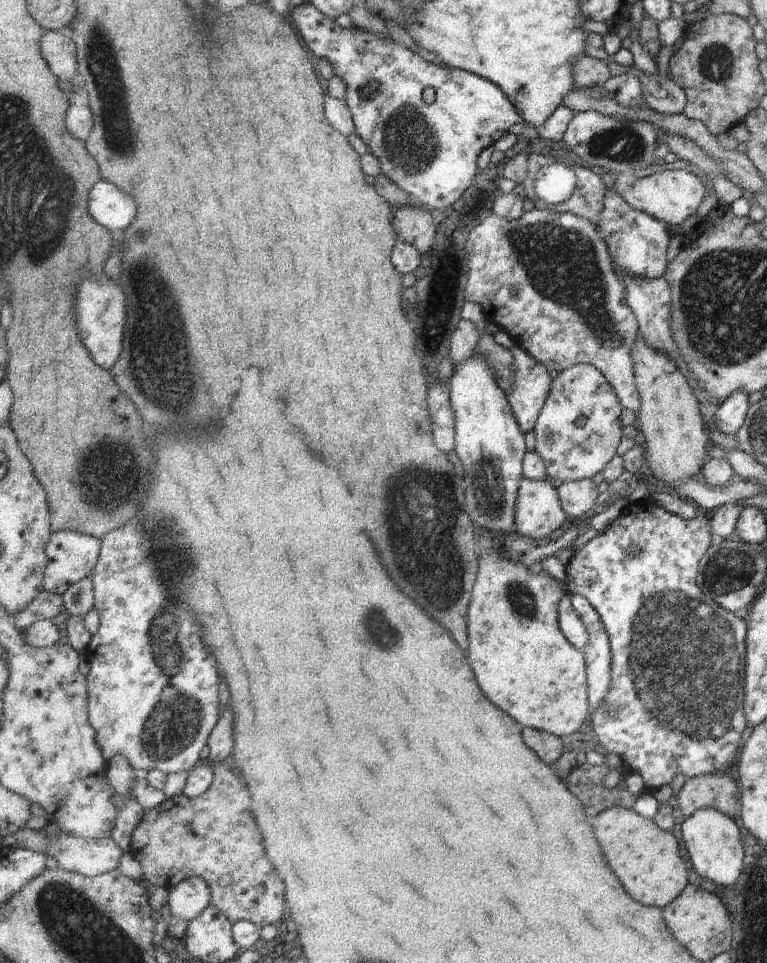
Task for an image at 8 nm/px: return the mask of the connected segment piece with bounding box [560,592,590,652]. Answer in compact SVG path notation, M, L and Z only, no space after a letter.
M567 592L560 604L560 627L569 642L584 652L590 641L590 634L581 620L580 614L573 606L572 595Z

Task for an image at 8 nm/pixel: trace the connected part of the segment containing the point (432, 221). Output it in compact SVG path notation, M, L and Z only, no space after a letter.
M395 207L395 228L399 238L407 241L424 255L434 247L438 218L423 207Z

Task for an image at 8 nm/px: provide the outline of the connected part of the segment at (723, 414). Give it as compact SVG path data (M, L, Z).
M736 390L725 398L714 412L718 431L726 435L734 435L745 420L748 406L747 394L742 390Z

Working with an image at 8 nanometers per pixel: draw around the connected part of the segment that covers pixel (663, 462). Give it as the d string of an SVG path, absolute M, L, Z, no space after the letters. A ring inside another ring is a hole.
M639 337L632 357L636 367L636 381L642 405L637 412L640 418L640 436L647 454L652 475L664 486L677 489L688 480L699 478L697 472L705 456L705 432L699 418L696 394L679 366L660 351L653 350L643 337Z

